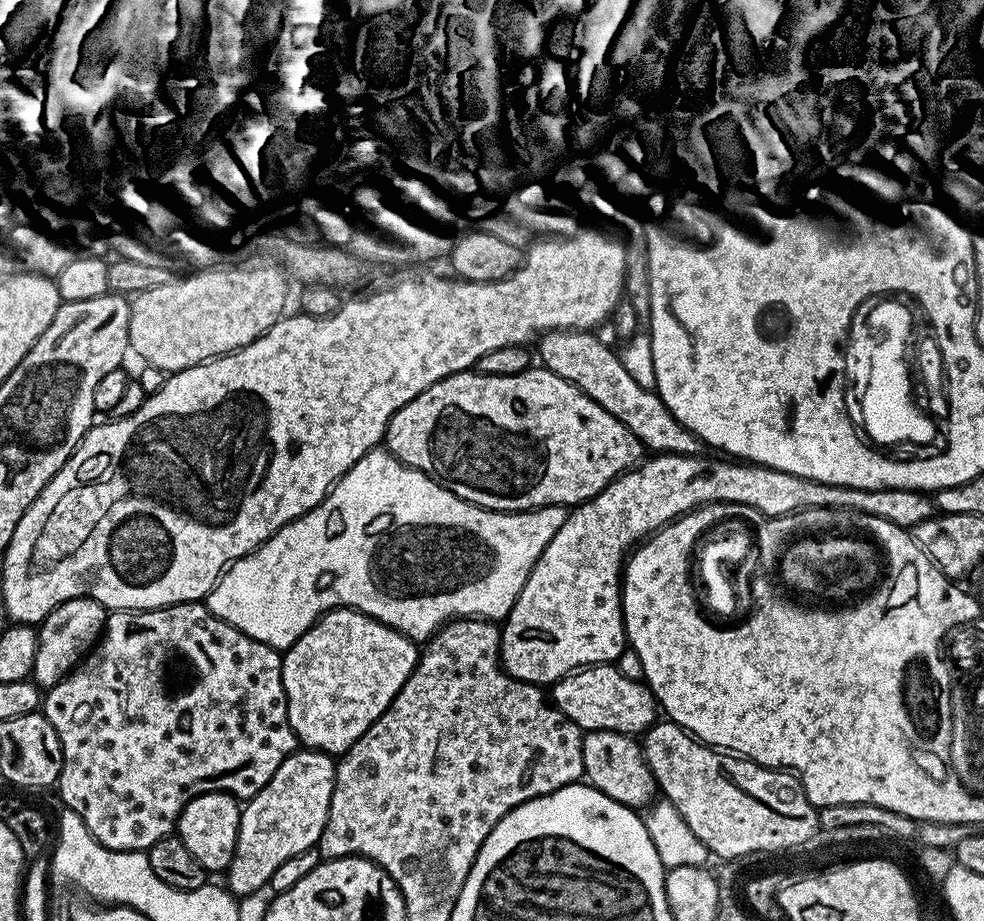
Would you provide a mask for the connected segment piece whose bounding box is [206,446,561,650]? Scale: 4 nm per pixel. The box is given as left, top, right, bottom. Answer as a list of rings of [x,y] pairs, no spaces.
[[[377,446],[369,450],[341,480],[332,485],[332,489],[328,491],[328,495],[317,508],[282,526],[265,544],[261,544],[249,556],[229,564],[215,586],[208,591],[206,607],[222,622],[234,626],[239,632],[244,632],[250,638],[277,650],[291,648],[292,643],[306,629],[312,627],[324,613],[331,612],[333,608],[354,608],[357,612],[364,612],[378,622],[398,630],[413,642],[427,642],[449,620],[478,618],[481,612],[496,612],[496,608],[488,608],[488,600],[484,600],[484,572],[492,568],[492,560],[500,564],[500,556],[496,556],[496,536],[500,536],[500,528],[496,528],[496,524],[504,524],[504,528],[512,528],[512,524],[516,524],[516,528],[524,528],[524,524],[544,524],[544,532],[554,532],[552,524],[560,520],[560,507],[561,505],[552,504],[549,508],[540,508],[540,516],[532,516],[532,520],[520,520],[520,512],[516,512],[516,520],[496,520],[496,512],[487,511],[477,504],[458,498],[439,480],[419,472],[416,468],[408,468],[400,463],[399,458],[392,455],[387,447]]]

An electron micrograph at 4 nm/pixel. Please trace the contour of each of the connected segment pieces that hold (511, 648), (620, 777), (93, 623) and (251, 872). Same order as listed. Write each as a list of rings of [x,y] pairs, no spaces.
[[[669,452],[649,455],[629,472],[623,472],[621,476],[611,480],[597,496],[575,505],[567,513],[565,522],[550,538],[549,544],[542,550],[525,578],[525,584],[513,602],[513,608],[502,620],[500,662],[509,676],[524,680],[527,684],[551,686],[581,666],[616,662],[626,649],[624,611],[620,605],[626,557],[653,532],[659,532],[667,524],[679,520],[695,508],[702,508],[706,504],[738,504],[758,510],[766,518],[792,516],[796,511],[799,513],[809,508],[853,508],[856,514],[886,518],[886,522],[894,522],[894,526],[909,530],[931,520],[938,512],[933,499],[925,492],[893,488],[871,492],[861,488],[843,488],[795,476],[777,468],[765,468],[762,464],[733,462],[728,458],[707,460],[706,457],[704,454],[683,456]]]
[[[588,732],[584,738],[584,776],[602,794],[630,809],[640,810],[643,804],[653,803],[652,795],[657,795],[658,789],[643,747],[632,740],[635,739],[623,732]]]
[[[88,597],[74,598],[64,604],[59,604],[39,625],[38,650],[34,658],[31,679],[39,684],[41,689],[54,687],[63,680],[69,672],[81,663],[82,657],[101,639],[106,627],[106,609]]]
[[[297,750],[288,756],[278,766],[278,770],[258,790],[258,794],[247,801],[240,810],[240,825],[238,826],[238,842],[234,850],[232,865],[226,869],[226,887],[233,896],[243,898],[252,896],[260,887],[271,881],[274,870],[286,862],[286,858],[294,858],[294,854],[302,854],[302,850],[316,848],[320,842],[320,835],[328,821],[332,784],[336,780],[336,764],[327,752],[315,750]]]

